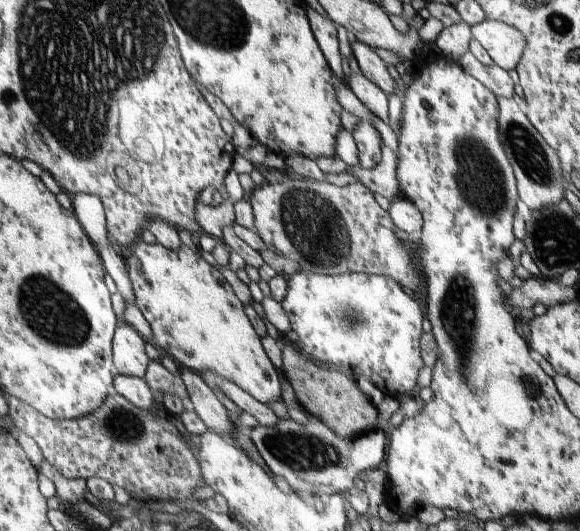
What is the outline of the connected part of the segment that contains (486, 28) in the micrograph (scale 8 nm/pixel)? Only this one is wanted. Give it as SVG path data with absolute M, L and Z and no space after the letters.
M489 19L472 25L470 30L473 38L482 44L494 64L506 71L516 69L526 48L526 40L520 30L504 22Z

